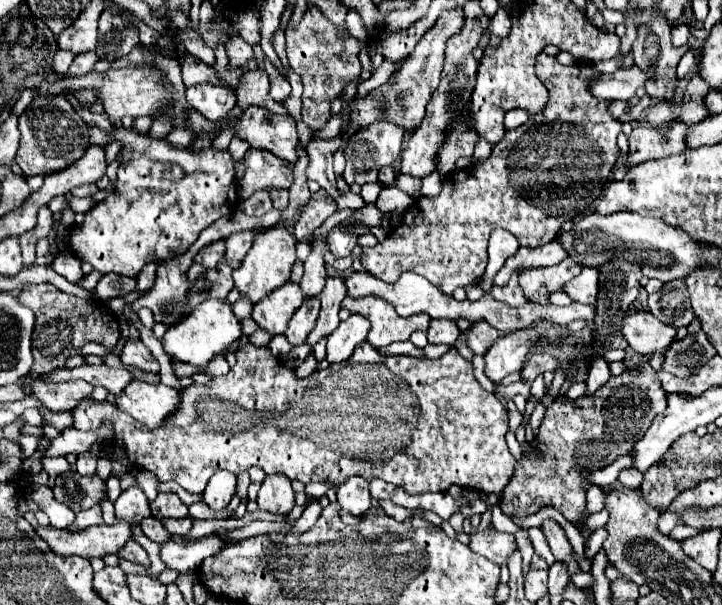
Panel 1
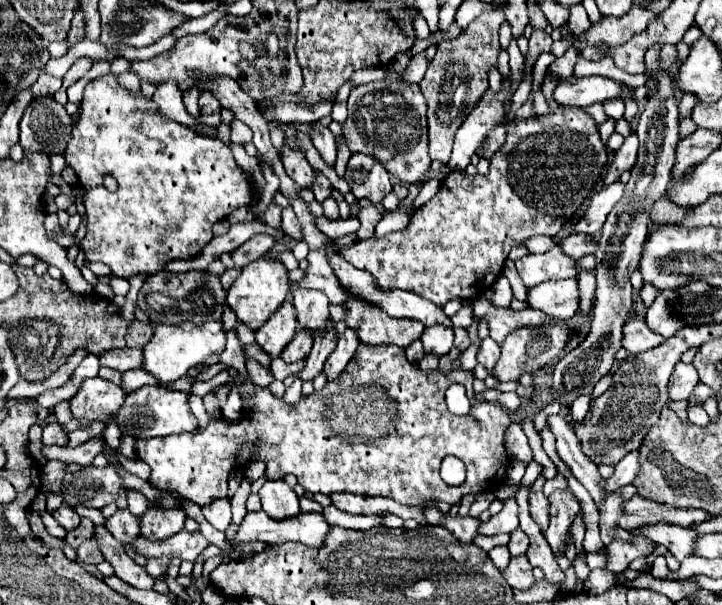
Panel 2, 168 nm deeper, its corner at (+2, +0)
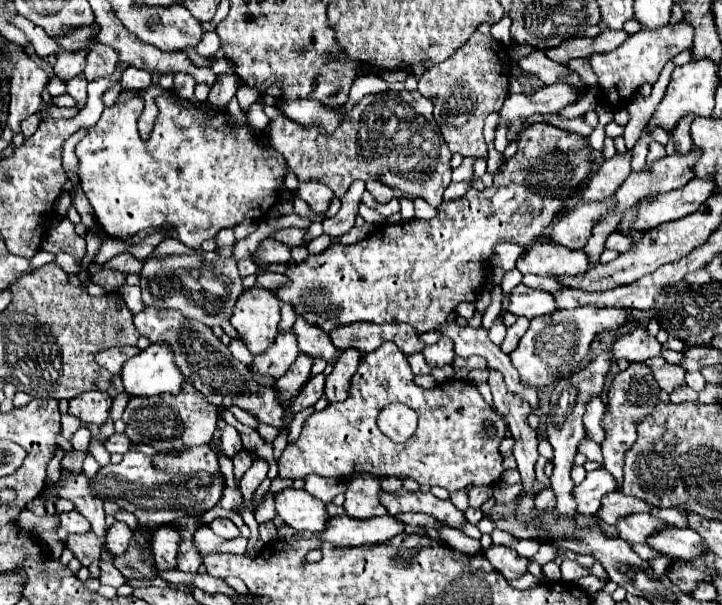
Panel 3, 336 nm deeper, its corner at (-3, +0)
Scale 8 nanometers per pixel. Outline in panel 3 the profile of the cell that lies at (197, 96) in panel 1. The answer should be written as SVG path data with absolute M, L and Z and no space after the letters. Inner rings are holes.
M221 74L217 76L215 84L211 86L211 92L209 92L209 102L217 108L225 108L229 104L229 100L235 96L237 92L237 78L235 74Z

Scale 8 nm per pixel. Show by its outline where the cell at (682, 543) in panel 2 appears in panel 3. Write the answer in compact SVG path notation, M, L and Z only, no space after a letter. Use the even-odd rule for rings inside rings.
M631 514L621 518L615 528L619 538L623 538L629 544L637 544L637 542L645 542L645 538L649 538L649 534L655 534L657 530L661 530L663 522L651 514Z

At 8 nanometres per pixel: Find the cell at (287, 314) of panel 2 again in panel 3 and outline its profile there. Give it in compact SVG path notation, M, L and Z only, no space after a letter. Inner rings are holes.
M293 330L287 334L279 334L265 354L255 356L251 372L257 376L269 376L277 380L289 370L289 366L295 362L297 356L299 350L297 350L297 338L293 338Z

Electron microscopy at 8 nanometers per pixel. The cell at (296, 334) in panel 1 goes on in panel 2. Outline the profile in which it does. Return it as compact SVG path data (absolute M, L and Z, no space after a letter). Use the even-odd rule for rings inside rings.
M298 330L296 338L284 348L282 360L284 362L296 362L304 360L312 350L312 332L310 330Z

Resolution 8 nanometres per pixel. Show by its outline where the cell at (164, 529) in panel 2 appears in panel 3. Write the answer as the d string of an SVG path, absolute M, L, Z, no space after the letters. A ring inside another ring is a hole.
M161 526L153 536L153 556L159 570L173 570L177 566L179 532L171 526Z

